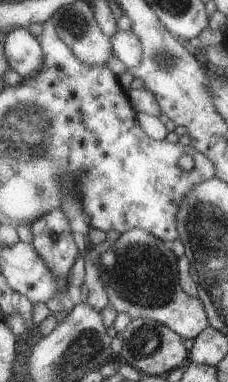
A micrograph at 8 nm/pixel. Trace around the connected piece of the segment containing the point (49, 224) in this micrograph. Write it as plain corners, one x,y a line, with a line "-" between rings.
59,207
43,213
31,225
32,246
65,292
66,277
78,255
70,229

